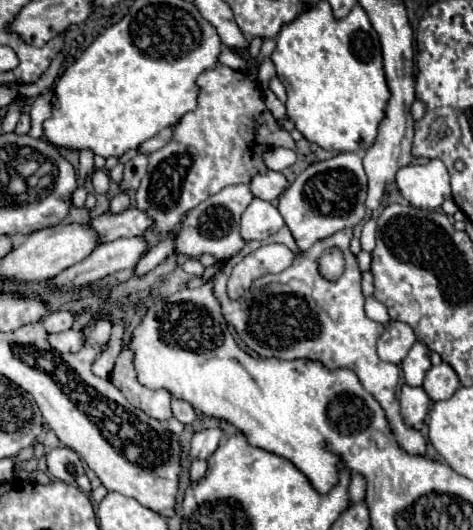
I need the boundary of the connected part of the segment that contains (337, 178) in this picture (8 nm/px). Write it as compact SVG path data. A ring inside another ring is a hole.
M340 152L330 160L308 166L278 198L278 212L290 228L298 248L304 252L314 242L332 236L342 228L352 228L364 218L366 174L362 158L354 152Z

